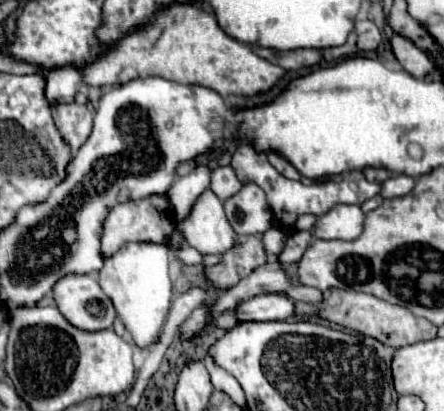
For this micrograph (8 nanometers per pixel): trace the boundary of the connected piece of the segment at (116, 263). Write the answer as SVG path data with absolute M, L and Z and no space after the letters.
M129 242L121 246L117 254L105 258L103 268L99 270L99 286L111 298L117 316L139 348L149 348L159 342L161 328L171 310L169 254L163 244Z

